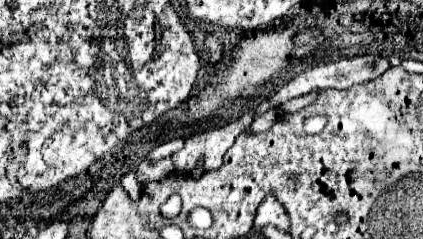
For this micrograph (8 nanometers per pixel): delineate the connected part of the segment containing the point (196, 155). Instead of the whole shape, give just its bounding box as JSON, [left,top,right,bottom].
[172,112,256,172]

